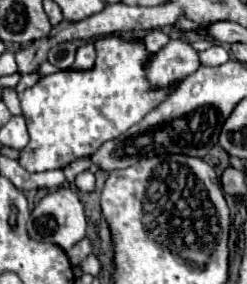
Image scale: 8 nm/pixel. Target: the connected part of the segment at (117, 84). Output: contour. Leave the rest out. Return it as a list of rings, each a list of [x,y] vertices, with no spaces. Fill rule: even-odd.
[[[100,37],[94,45],[94,69],[70,69],[46,75],[34,87],[20,93],[30,143],[20,151],[18,163],[26,171],[42,173],[50,169],[64,169],[74,159],[96,153],[98,145],[120,137],[126,129],[130,129],[130,125],[138,123],[150,109],[154,109],[154,105],[162,103],[164,97],[170,95],[172,89],[150,89],[144,69],[150,53],[142,43],[128,43],[120,37]],[[78,99],[86,99],[82,107],[76,107]],[[104,119],[112,123],[112,127],[104,127]]]

